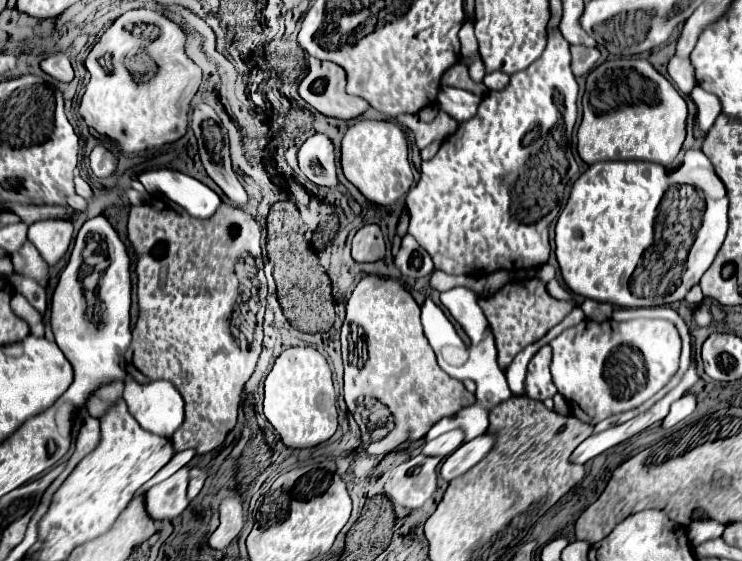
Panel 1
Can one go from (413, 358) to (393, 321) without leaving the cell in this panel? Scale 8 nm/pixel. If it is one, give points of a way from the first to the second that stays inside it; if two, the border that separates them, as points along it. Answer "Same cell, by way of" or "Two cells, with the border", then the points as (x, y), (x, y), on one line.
Same cell, by way of (399, 341)

